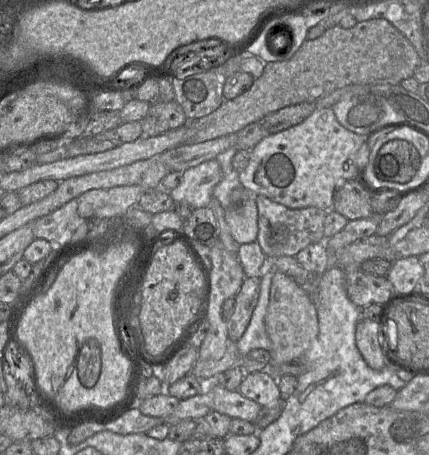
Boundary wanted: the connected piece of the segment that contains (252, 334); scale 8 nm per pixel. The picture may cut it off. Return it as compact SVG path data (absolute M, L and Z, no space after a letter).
M267 266L260 277L260 293L257 305L244 334L237 341L237 348L241 356L245 356L253 349L271 350L271 341L265 328L265 315L269 304L270 286L274 272L274 269Z

